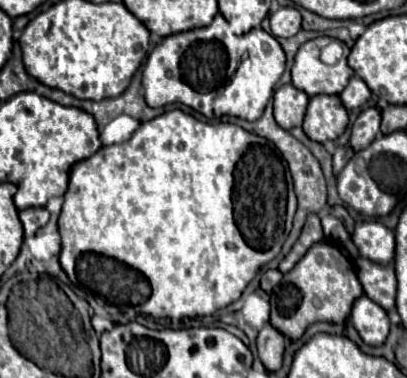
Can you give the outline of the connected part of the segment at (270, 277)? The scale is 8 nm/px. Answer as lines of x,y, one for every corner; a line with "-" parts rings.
269,269
261,275
260,288
266,293
272,293
273,289
281,283
281,271
279,269

